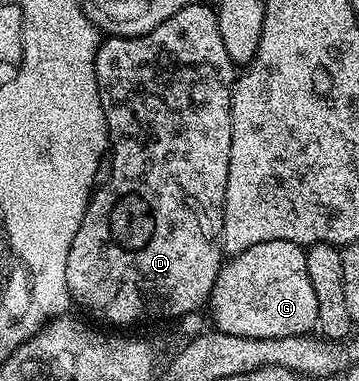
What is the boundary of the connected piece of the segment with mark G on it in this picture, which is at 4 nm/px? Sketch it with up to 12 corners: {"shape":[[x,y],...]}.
{"shape":[[305,249],[232,254],[207,313],[216,332],[312,334],[319,302]]}

